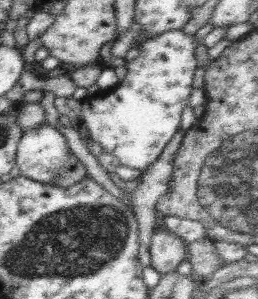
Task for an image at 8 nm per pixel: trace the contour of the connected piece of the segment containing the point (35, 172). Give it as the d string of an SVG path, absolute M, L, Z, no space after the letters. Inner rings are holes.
M48 123L24 131L17 146L16 166L19 168L20 175L32 181L55 185L63 189L73 187L88 177L85 167L71 153L65 136Z

